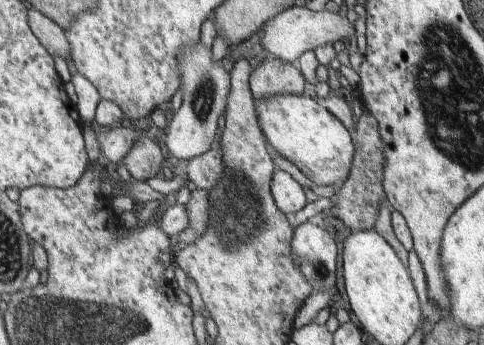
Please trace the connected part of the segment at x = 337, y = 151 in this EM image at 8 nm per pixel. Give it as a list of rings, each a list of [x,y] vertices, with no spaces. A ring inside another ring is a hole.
[[[277,94],[257,103],[258,119],[268,143],[317,185],[343,187],[356,154],[349,129],[321,101],[295,94]]]

